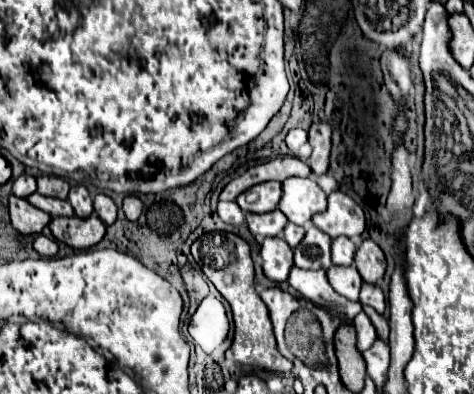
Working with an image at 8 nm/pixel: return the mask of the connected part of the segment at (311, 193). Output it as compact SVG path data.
M288 178L282 184L282 200L278 208L292 224L304 226L314 214L326 210L326 194L310 178Z

